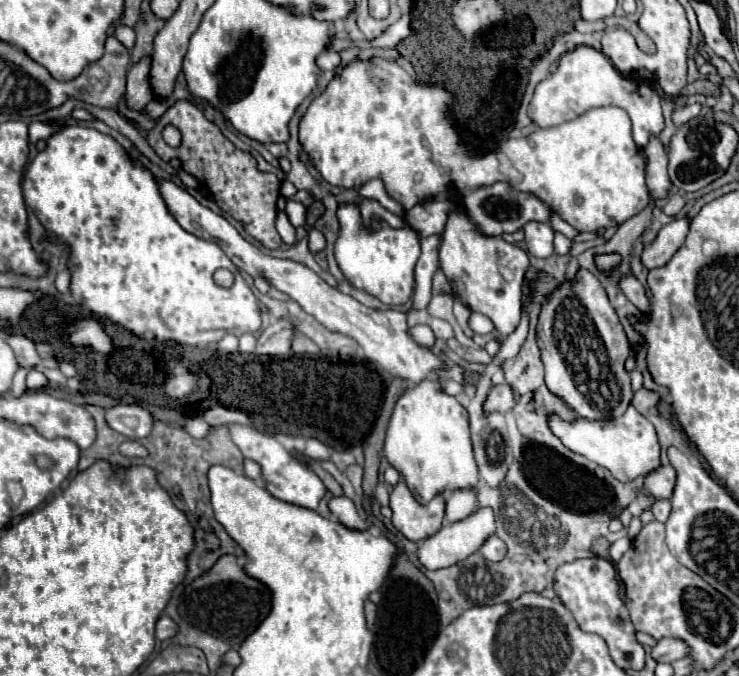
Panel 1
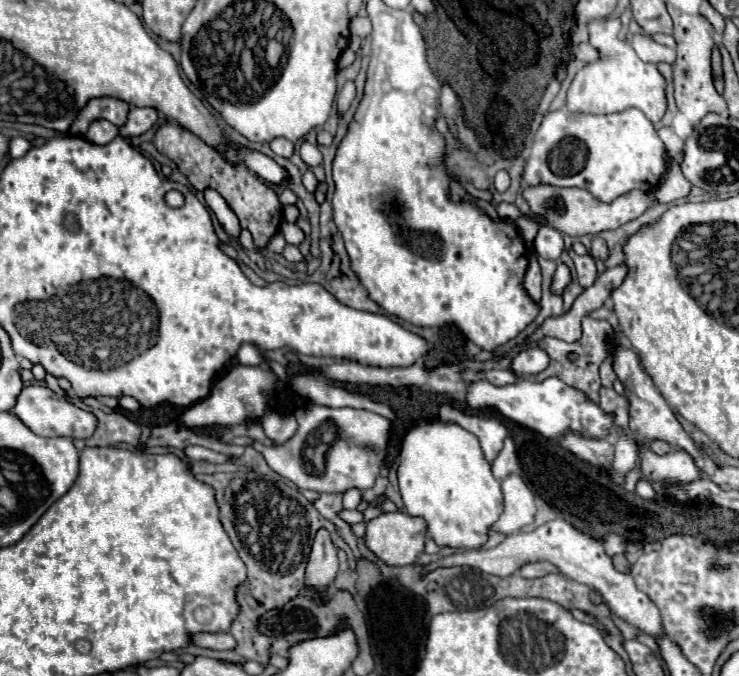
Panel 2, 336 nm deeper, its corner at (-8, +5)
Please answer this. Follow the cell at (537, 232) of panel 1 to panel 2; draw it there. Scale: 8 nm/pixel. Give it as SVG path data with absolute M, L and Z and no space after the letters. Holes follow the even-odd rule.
M544 225L544 227L540 227L540 231L534 239L534 249L544 259L560 259L562 251L564 251L564 239L556 229Z

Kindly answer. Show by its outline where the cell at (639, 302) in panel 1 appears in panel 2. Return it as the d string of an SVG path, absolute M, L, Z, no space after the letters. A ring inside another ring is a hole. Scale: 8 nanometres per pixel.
M594 237L594 241L592 241L592 247L590 247L590 255L594 257L594 259L602 259L602 261L606 261L608 259L608 245L606 245L606 241L602 239L602 237Z

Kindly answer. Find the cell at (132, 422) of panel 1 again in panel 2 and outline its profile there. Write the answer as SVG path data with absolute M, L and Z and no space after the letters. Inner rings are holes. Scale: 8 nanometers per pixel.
M34 383L30 387L24 387L22 393L18 395L18 403L12 409L12 413L16 417L22 419L22 423L26 427L30 427L36 435L42 437L72 437L72 439L86 439L90 437L96 427L98 427L98 419L94 413L84 411L80 407L76 407L74 403L70 403L66 397L58 397L52 389L48 389L42 383Z

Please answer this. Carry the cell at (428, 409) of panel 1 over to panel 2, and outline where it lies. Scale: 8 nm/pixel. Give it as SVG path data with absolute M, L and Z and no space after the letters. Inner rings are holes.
M422 421L408 429L398 453L398 483L406 511L426 519L428 533L438 545L478 549L486 541L490 525L502 513L500 481L492 477L490 463L484 457L478 437L452 421Z

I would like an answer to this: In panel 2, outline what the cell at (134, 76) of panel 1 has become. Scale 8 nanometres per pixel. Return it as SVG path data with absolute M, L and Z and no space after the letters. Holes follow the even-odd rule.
M98 97L98 99L90 99L88 105L80 111L80 115L76 117L76 121L70 127L72 135L86 135L86 129L92 121L96 119L108 119L114 125L122 127L126 123L130 105L122 99L112 99L112 97Z

